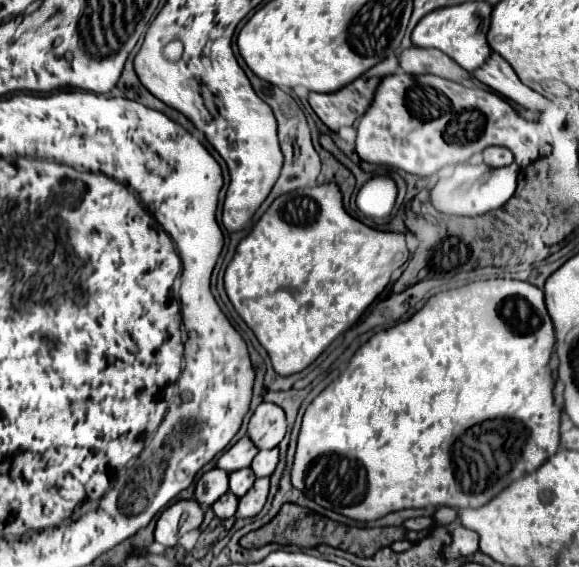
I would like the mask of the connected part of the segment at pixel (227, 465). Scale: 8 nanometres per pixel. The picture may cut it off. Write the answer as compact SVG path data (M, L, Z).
M243 436L237 444L233 444L217 462L219 468L227 470L227 472L235 472L235 470L241 470L241 468L247 468L251 464L251 460L257 456L257 448L255 444L251 442L249 436Z

